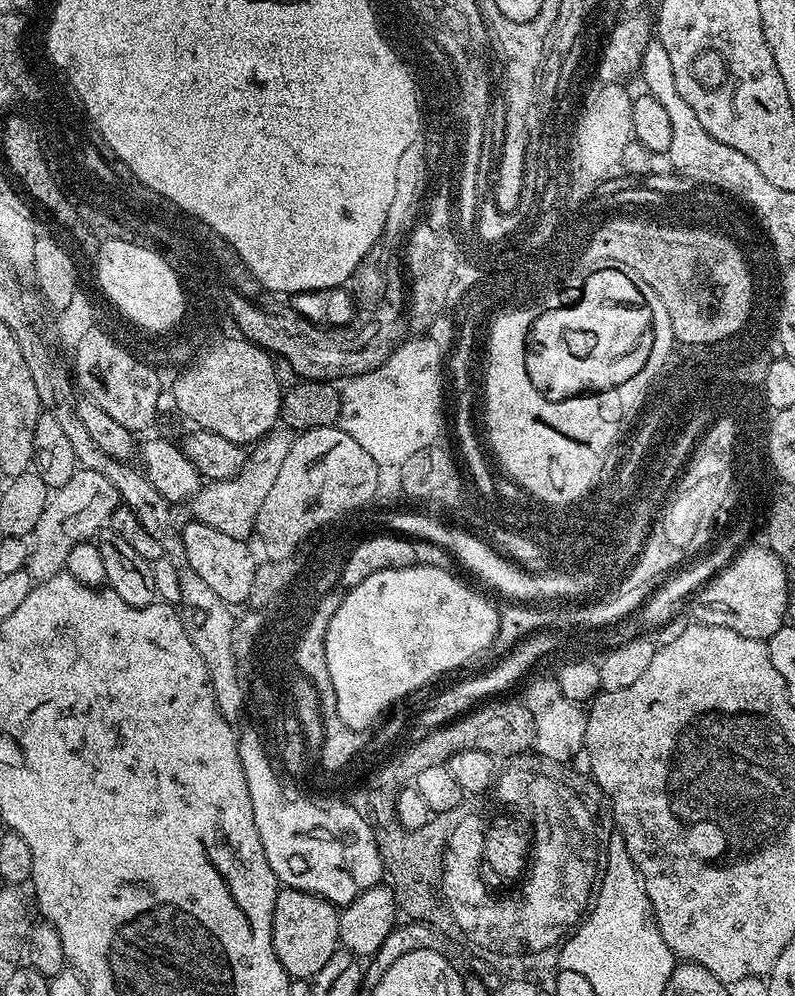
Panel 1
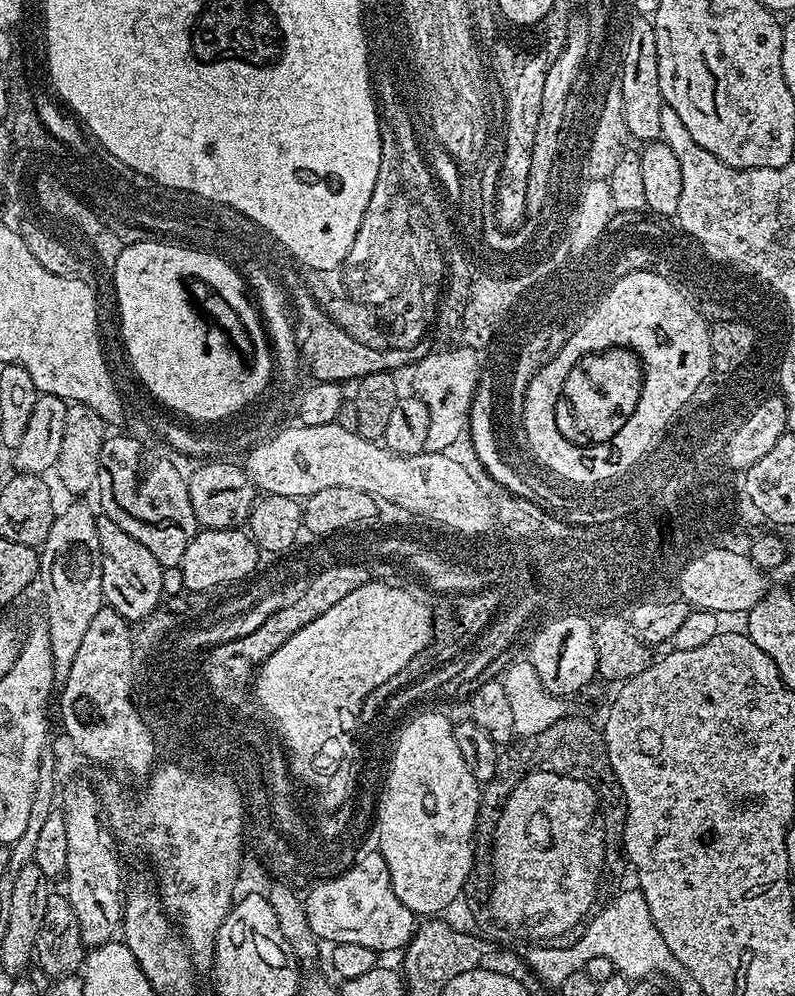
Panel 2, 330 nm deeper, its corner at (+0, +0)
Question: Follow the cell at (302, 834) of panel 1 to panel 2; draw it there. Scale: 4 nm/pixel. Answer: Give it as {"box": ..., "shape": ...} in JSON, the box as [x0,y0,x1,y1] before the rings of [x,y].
{"box":[304,850,418,954],"shape":[[[378,850],[365,851],[344,879],[316,885],[304,908],[310,930],[320,942],[329,940],[332,946],[354,942],[358,946],[370,946],[377,954],[399,953],[407,948],[418,923],[416,913],[398,902],[398,894],[394,894],[390,882],[390,870]]]}

